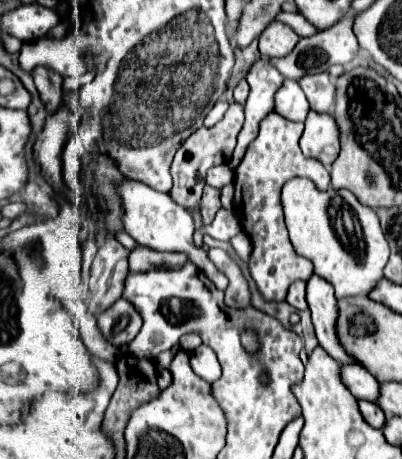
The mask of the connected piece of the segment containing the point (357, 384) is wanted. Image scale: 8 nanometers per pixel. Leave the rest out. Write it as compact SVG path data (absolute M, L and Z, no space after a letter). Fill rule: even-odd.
M358 364L342 366L342 382L358 400L376 402L376 396L380 396L380 382Z

